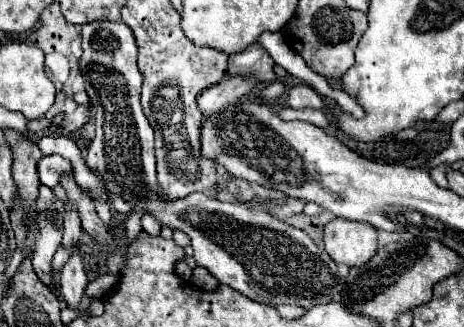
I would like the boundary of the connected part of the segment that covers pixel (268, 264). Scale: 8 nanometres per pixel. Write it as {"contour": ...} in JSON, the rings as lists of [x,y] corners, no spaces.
{"contour":[[[93,21],[81,27],[83,37],[83,55],[81,55],[81,75],[85,79],[87,95],[91,99],[95,129],[97,135],[91,141],[85,163],[89,169],[97,171],[107,187],[113,187],[113,193],[119,197],[133,197],[133,207],[141,205],[147,213],[151,213],[161,225],[171,227],[173,231],[183,231],[191,239],[193,257],[199,267],[209,269],[209,273],[223,285],[233,287],[235,291],[247,295],[253,301],[267,305],[297,305],[303,309],[311,309],[319,303],[333,301],[335,293],[343,289],[343,277],[339,275],[337,263],[321,251],[313,239],[301,229],[279,221],[273,213],[269,213],[267,203],[225,203],[215,197],[207,197],[205,193],[191,193],[177,201],[167,201],[163,189],[157,181],[155,169],[155,153],[153,153],[153,129],[141,109],[141,73],[137,69],[137,45],[131,29],[117,21]]]}

